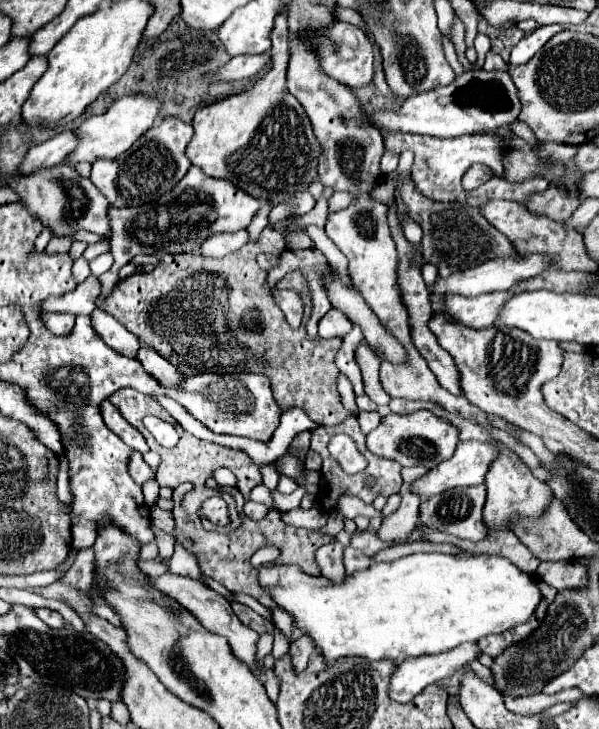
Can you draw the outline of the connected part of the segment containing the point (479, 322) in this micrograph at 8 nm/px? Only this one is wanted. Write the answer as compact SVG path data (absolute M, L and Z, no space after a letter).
M512 290L490 292L490 294L472 296L472 298L462 296L462 294L448 294L444 300L444 312L466 326L488 328L498 320L502 306L512 296L514 296Z

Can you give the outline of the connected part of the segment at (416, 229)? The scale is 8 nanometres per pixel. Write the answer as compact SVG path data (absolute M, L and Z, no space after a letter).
M408 220L406 224L404 224L404 236L406 236L406 240L410 240L412 244L420 244L420 240L422 240L422 228L414 222L414 220Z

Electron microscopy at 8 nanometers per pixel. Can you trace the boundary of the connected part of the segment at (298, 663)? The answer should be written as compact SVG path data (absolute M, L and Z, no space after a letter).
M302 634L302 636L294 642L294 646L290 646L290 654L292 654L292 660L294 660L294 668L298 668L298 670L306 668L308 658L310 658L310 654L314 654L314 650L316 650L314 640L312 640L310 636Z

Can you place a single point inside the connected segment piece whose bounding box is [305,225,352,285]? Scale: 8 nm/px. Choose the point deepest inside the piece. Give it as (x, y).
(334, 256)

